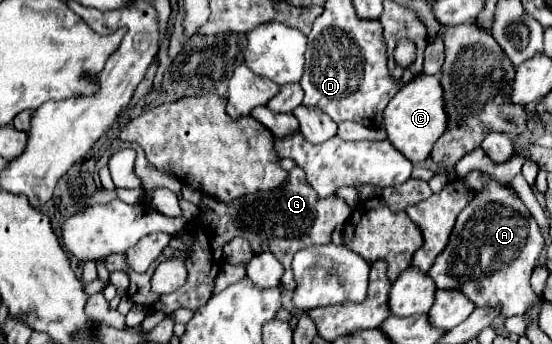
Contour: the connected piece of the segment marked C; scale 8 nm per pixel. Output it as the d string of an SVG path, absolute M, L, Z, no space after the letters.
M420 75L406 83L386 105L384 109L384 129L388 133L388 141L412 163L422 163L430 151L436 139L446 129L446 113L442 103L442 91L440 91L440 79L430 75Z

